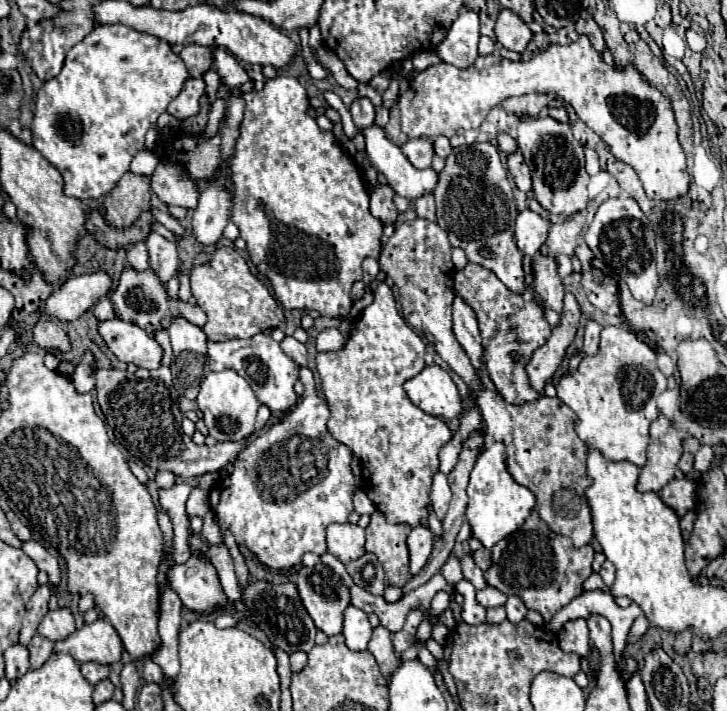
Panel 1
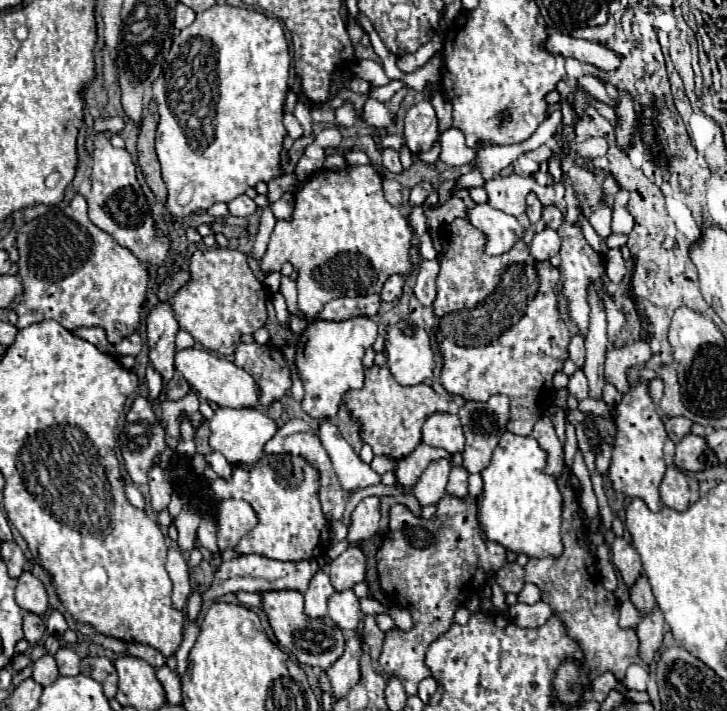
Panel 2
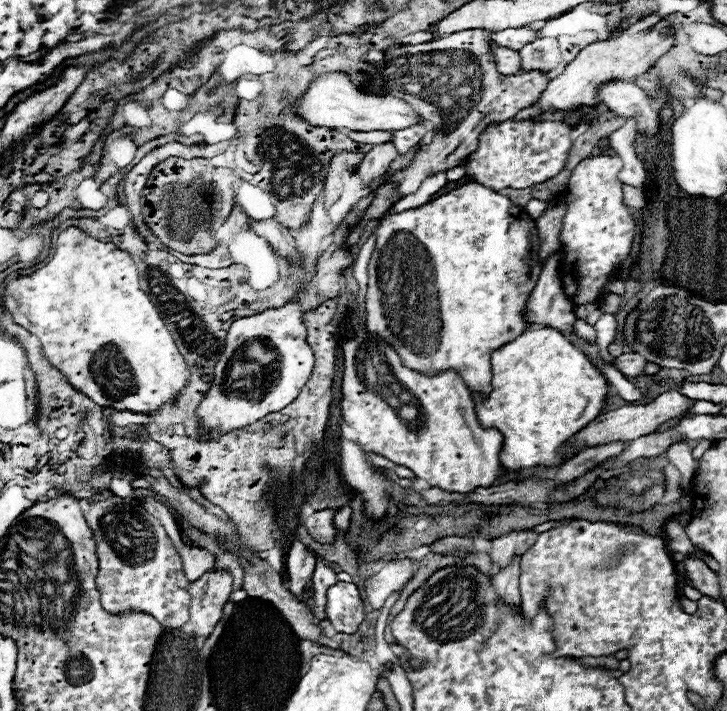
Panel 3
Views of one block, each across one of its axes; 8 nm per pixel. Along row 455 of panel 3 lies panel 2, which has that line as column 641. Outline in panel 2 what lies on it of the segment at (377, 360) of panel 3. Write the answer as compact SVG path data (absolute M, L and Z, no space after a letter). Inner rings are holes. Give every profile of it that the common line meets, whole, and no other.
M640 368L628 370L628 382L630 382L628 394L624 394L622 402L616 404L614 408L616 438L614 438L614 456L608 470L608 480L612 482L612 488L616 492L630 498L638 496L646 502L646 506L652 512L658 512L662 506L658 486L666 470L664 452L662 452L666 442L666 430L660 414L656 412L656 404L650 398L648 380L640 380Z

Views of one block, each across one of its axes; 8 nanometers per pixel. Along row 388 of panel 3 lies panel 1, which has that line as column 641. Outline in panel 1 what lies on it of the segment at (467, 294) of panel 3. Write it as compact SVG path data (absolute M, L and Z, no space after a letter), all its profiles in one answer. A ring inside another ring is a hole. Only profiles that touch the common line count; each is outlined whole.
M660 416L650 426L648 462L640 470L638 490L660 492L676 476L676 464L680 456L682 456L682 438L678 430L664 416Z

